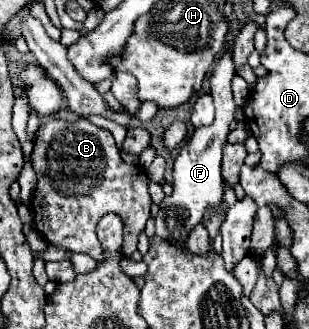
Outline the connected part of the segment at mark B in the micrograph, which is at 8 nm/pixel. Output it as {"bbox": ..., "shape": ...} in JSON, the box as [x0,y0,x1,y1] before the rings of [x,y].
{"bbox":[31,116,151,262],"shape":[[[47,116],[39,128],[31,158],[35,172],[39,174],[39,184],[31,200],[35,230],[51,246],[83,252],[93,260],[103,262],[103,248],[97,240],[95,226],[107,212],[117,212],[125,226],[121,254],[131,256],[137,250],[137,236],[145,228],[151,208],[147,176],[139,166],[121,160],[109,130],[97,128],[87,120],[63,122]]]}

